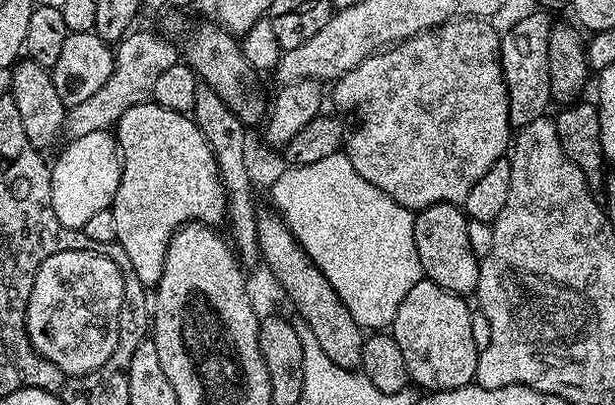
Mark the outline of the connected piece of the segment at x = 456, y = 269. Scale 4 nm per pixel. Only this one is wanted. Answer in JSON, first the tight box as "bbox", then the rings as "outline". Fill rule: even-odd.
{"bbox":[414,203,482,297],"outline":[[[457,203],[428,205],[414,216],[414,240],[416,253],[420,253],[423,276],[448,289],[453,295],[463,297],[473,296],[477,292],[482,268],[468,241],[469,224],[465,210]]]}

